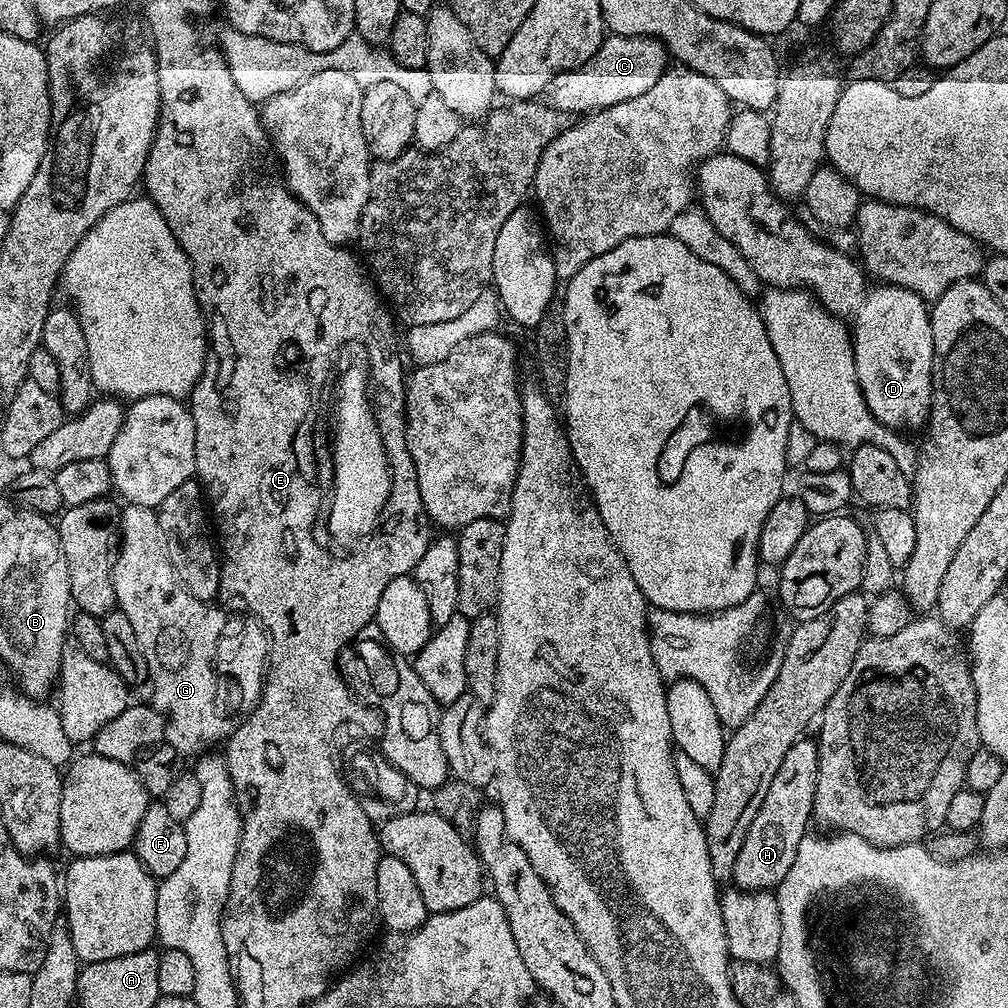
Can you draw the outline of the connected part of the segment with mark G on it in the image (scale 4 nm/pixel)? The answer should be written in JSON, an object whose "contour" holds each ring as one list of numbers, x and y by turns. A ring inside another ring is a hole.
{"contour":[[128,504,121,511,120,527,118,529,118,551,115,553,112,561,112,581,114,582,114,594,116,595,116,608,122,614,126,614,126,618,130,618,130,622,134,626,134,635,138,637,138,646,142,646,142,654,146,654,148,679,150,681,150,689,152,688,152,699,150,700,157,711,164,716,165,741,181,757,193,756,193,758,196,758,209,750,215,749,212,748,215,744,223,745,228,737,231,736,233,730,255,710,256,703,260,701,260,695,264,692,270,637,264,631,264,627,260,625,260,621,256,617,247,614,236,614,236,617,229,622,228,628,225,628,226,616,224,613,219,612,216,608,212,608,216,606,213,606,211,603,194,598,194,594,190,594,190,590,186,590,186,586,182,586,178,574,174,574,174,566,170,566,170,554,166,550,166,538,162,538,162,526,158,522,156,513,157,509,155,508,147,508,137,504]]}

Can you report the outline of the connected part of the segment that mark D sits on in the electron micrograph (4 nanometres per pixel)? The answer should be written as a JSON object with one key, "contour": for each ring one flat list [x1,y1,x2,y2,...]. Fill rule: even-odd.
{"contour":[[721,150,717,152,715,156,707,156,707,158,698,165,694,173,694,188,698,193,699,207,704,209,704,213,710,218,710,222,714,222,714,230,718,230,718,234,722,234,722,238,730,238,730,242,734,242,734,246,738,246,738,250,742,250,742,258,746,258,746,262,750,262,750,270,754,270,754,274,758,274,761,285,767,286,768,288,799,288,801,290,807,290,820,301,821,306,823,306,826,311,832,313,833,316,847,318,850,321,852,353,854,354,854,366,856,367,856,382,862,390,864,401,870,410,870,414,874,414,876,421,893,430,916,428,919,424,920,427,927,425,928,405,932,402,932,355,934,354,934,346,932,345,932,318,929,305,925,300,918,294,914,294,910,290,899,288,893,284,881,283,879,286,876,286,880,288,872,288,867,292,867,290,864,289,864,280,866,281,865,269,861,267,855,259,852,261,846,253,839,252,838,249,831,248,830,245,823,244,820,240,815,240,815,238,804,229,803,222,788,209,791,207,772,191,772,186,768,182,765,169,759,164,751,164,743,160,740,156,734,155,733,152]]}

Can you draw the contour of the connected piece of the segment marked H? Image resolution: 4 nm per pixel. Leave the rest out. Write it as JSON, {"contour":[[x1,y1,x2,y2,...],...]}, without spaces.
{"contour":[[798,739,790,750,786,750,786,758,782,758,782,766,778,766,778,774,774,774,774,782,770,782,770,790,766,790,766,798,762,798,762,806,758,814,754,814,754,822,750,822,750,830,746,830,746,842,742,842,742,850,738,850,732,871,735,887,743,888,746,892,766,892,779,888,790,866,794,866,794,854,798,854,798,846,809,831,808,819,813,819,816,807,820,755,816,749,817,741,808,739]]}

